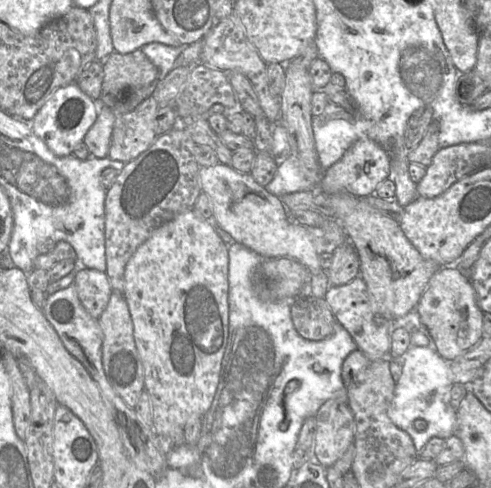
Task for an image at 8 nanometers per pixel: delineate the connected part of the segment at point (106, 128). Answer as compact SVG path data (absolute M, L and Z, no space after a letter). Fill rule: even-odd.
M98 105L97 118L83 139L90 157L105 158L108 156L115 120L116 116L111 109Z

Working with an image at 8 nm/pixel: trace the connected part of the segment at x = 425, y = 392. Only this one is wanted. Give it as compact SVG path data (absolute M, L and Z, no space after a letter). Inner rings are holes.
M432 346L407 349L399 367L388 417L396 427L409 434L418 454L432 437L446 439L455 435L456 411L449 405L452 386L449 363Z

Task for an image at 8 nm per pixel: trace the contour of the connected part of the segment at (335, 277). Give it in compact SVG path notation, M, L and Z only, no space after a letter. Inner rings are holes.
M350 240L335 247L332 253L332 263L326 271L330 285L344 285L360 275L359 256Z

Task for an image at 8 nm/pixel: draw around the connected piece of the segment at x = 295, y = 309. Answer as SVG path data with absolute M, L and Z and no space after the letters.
M307 286L292 300L291 317L297 333L304 339L313 341L329 337L337 323L325 299L312 296Z

